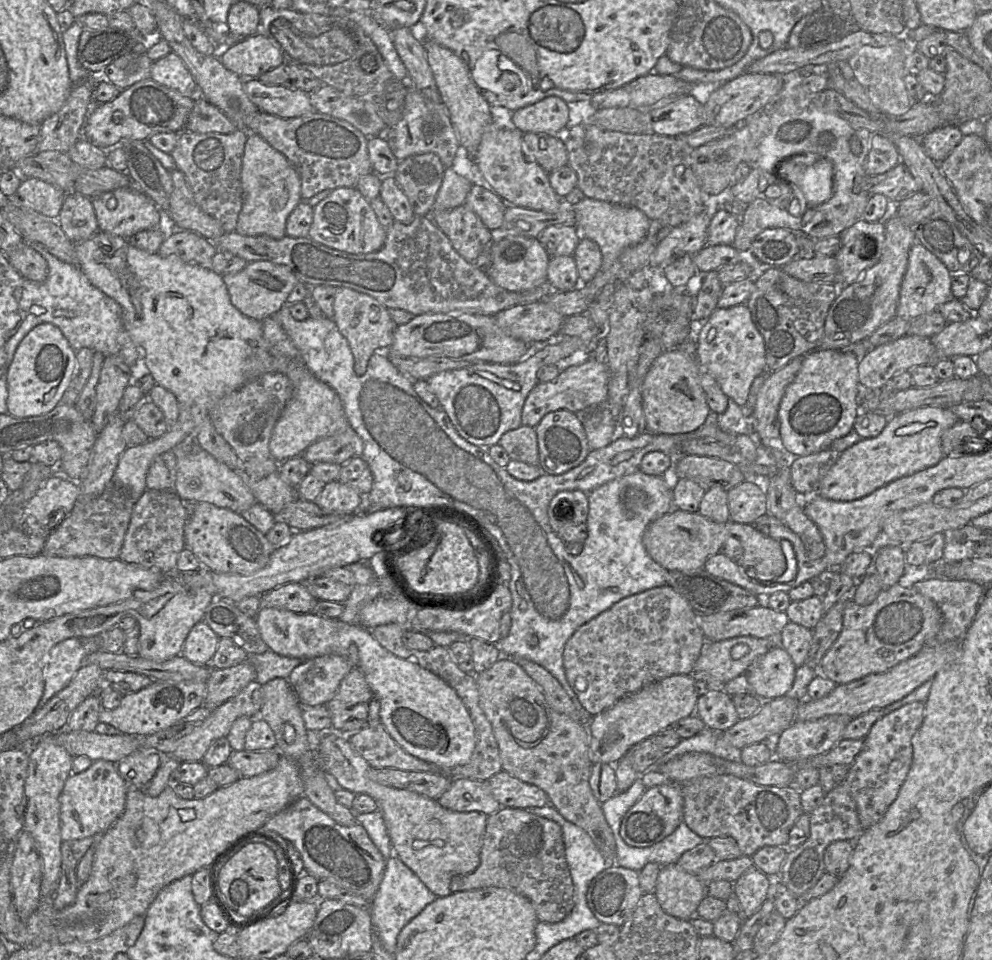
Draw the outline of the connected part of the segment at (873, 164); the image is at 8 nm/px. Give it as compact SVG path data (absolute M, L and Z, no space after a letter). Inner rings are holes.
M873 134L870 150L864 163L866 174L868 176L883 174L900 162L902 162L901 157L893 141L888 136Z

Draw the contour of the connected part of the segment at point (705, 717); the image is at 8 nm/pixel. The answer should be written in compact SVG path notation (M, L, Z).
M722 687L705 688L695 713L714 731L726 731L740 720L732 697Z

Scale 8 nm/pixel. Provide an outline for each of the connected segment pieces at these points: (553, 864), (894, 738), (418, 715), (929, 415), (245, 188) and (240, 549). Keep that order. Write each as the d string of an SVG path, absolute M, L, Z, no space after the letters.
M501 807L488 815L478 868L470 874L454 876L450 890L451 893L456 893L487 887L508 889L528 898L535 909L538 922L558 923L564 920L574 908L575 902L574 884L565 856L561 826L525 808Z
M913 701L876 720L864 738L861 751L849 766L843 784L856 804L863 829L877 823L897 797L911 767L912 737L922 724L924 712L925 704Z
M261 608L255 620L269 650L308 660L335 654L361 670L380 701L380 721L408 754L441 769L467 763L476 745L471 716L456 691L442 678L414 662L385 649L370 629L314 612L295 613L279 608Z
M925 406L891 416L879 435L861 439L840 453L837 462L822 479L817 494L835 501L852 501L863 498L896 479L910 476L936 465L944 457L941 436L958 421L959 418L949 407Z
M249 133L245 144L241 184L243 206L236 232L243 236L265 235L274 239L283 238L286 235L289 215L302 201L301 179L287 158L255 133Z
M208 502L193 506L184 526L185 547L197 557L201 567L218 573L248 575L267 565L276 549L265 534L257 530L240 514Z

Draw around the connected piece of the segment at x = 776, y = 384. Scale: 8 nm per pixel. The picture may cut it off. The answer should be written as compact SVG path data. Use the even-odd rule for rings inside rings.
M804 356L791 360L783 368L769 372L751 413L752 434L765 449L784 450L780 436L779 406L786 388L801 369Z

